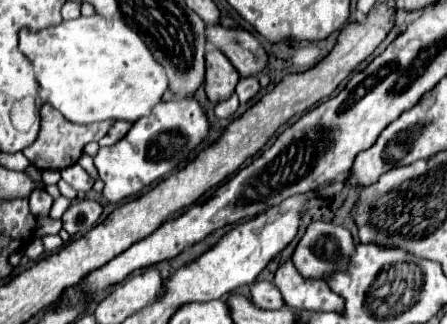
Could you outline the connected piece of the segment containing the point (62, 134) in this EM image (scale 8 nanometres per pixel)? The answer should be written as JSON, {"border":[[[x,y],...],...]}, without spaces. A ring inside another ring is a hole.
{"border":[[[50,103],[42,105],[40,117],[42,117],[40,135],[36,137],[36,143],[32,143],[30,147],[23,150],[23,154],[38,169],[58,169],[58,171],[76,163],[82,155],[84,145],[90,143],[90,141],[100,141],[114,123],[114,121],[102,121],[102,123],[90,123],[90,125],[70,123],[60,111],[54,111],[54,107],[50,107]]]}

